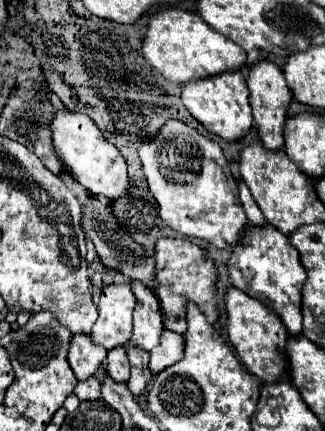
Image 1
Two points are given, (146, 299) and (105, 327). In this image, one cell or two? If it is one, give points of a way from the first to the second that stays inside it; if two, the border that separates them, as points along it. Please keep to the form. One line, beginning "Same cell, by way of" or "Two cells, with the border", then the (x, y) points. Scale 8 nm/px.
Two cells, with the border (128, 282), (129, 285), (131, 285), (133, 293), (135, 294), (137, 300), (136, 307), (133, 311), (133, 330), (130, 342)

